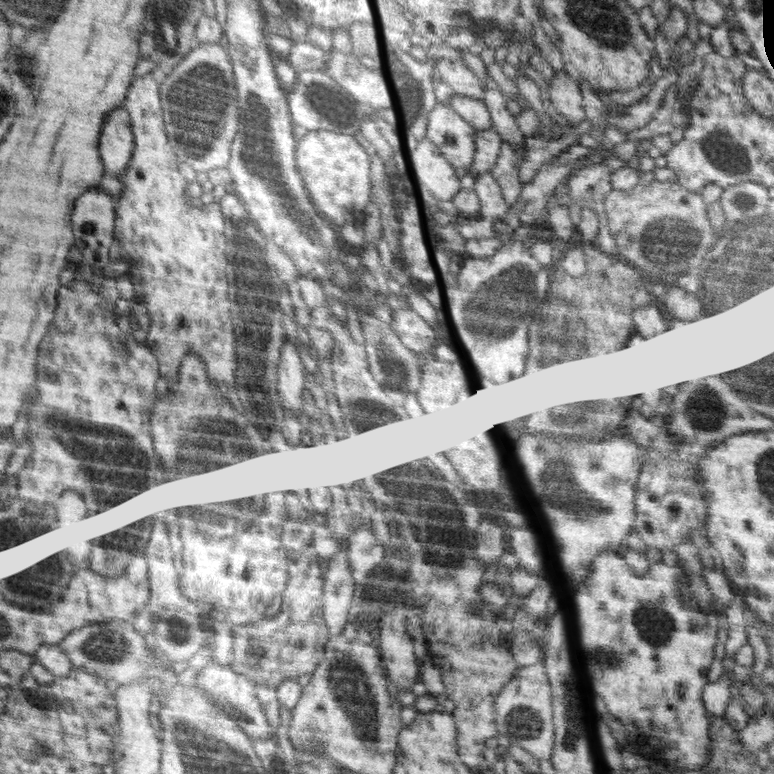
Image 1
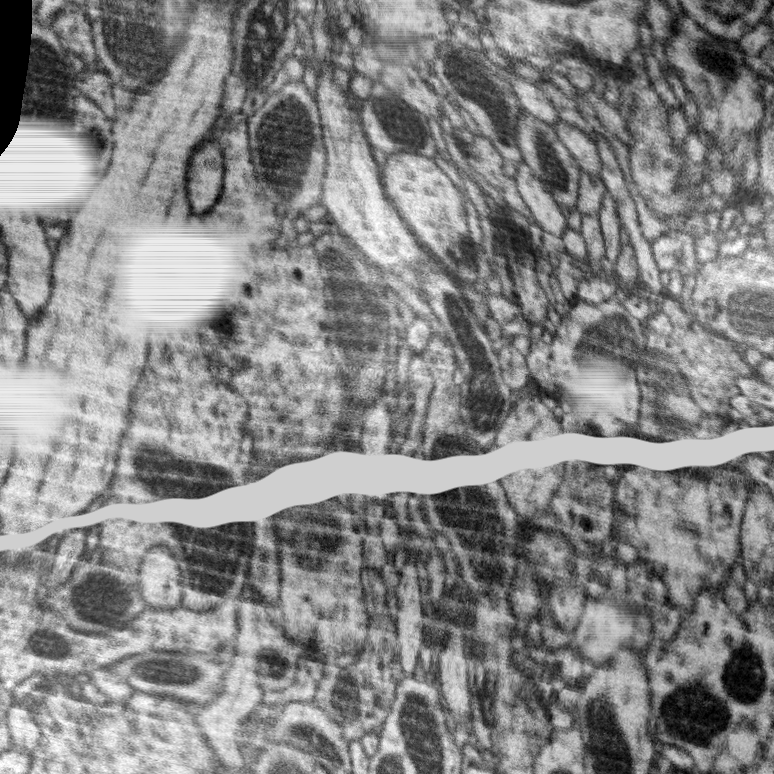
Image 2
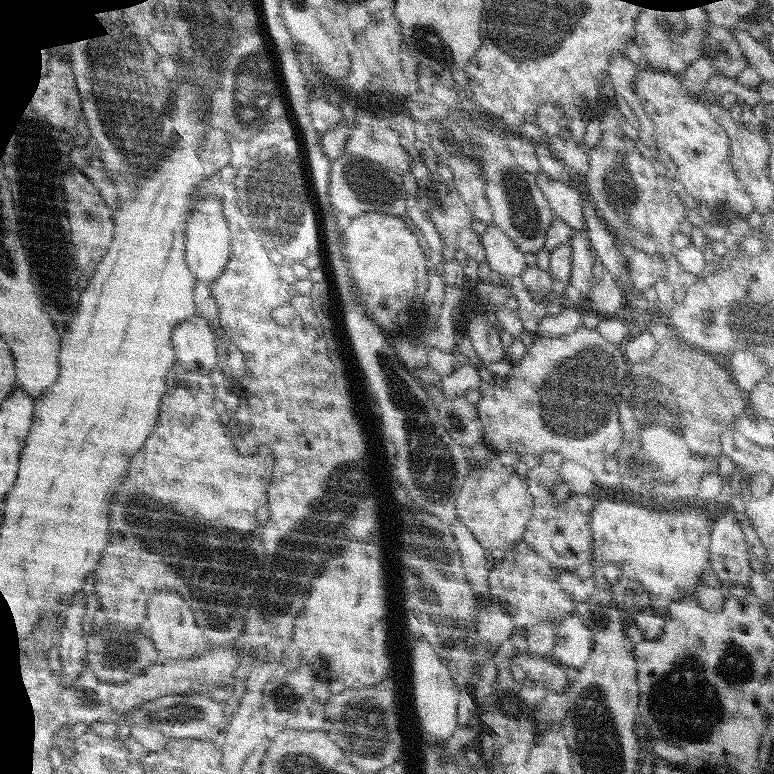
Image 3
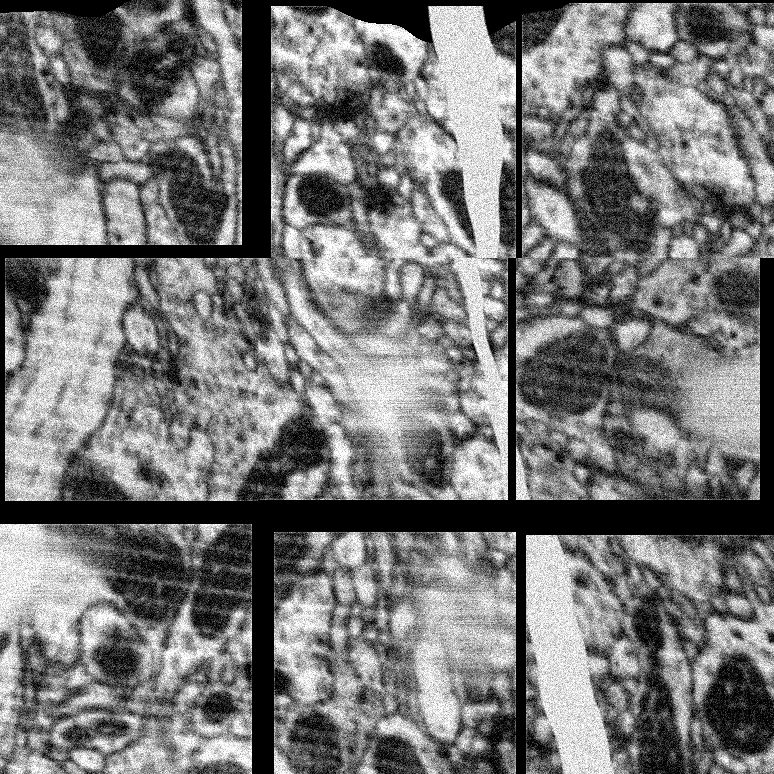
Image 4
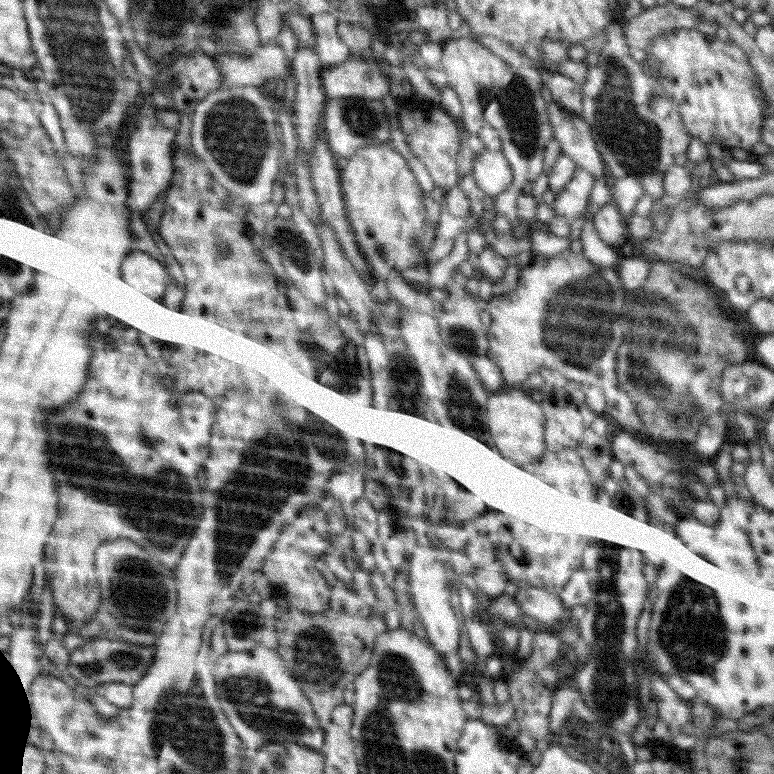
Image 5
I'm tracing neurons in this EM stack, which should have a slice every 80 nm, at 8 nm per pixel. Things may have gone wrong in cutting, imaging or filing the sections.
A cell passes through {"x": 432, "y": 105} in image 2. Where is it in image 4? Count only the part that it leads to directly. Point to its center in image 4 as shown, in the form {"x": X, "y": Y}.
{"x": 327, "y": 156}

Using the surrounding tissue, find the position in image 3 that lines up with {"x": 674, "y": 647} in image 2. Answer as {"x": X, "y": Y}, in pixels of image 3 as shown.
{"x": 658, "y": 649}

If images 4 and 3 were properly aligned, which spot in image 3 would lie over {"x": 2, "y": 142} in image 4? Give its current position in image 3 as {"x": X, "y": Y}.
{"x": 87, "y": 157}

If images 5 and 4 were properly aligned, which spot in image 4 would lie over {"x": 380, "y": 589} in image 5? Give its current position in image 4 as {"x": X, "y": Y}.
{"x": 379, "y": 670}

